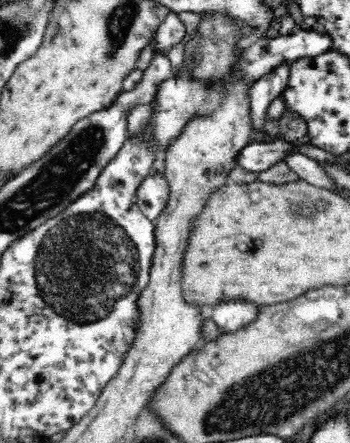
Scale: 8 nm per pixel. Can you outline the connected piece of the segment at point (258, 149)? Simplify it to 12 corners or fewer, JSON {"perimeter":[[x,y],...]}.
{"perimeter":[[280,135],[274,143],[249,143],[236,166],[258,173],[294,153]]}

